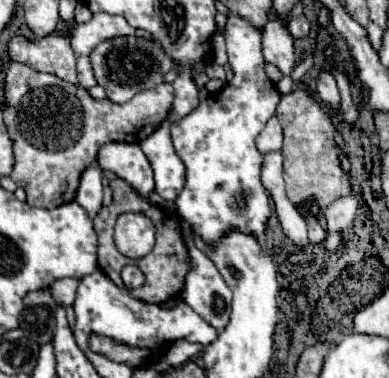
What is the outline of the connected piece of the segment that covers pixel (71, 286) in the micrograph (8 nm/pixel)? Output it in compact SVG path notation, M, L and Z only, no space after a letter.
M57 279L49 291L53 295L53 299L57 301L57 305L71 305L75 301L75 291L77 291L77 279Z

